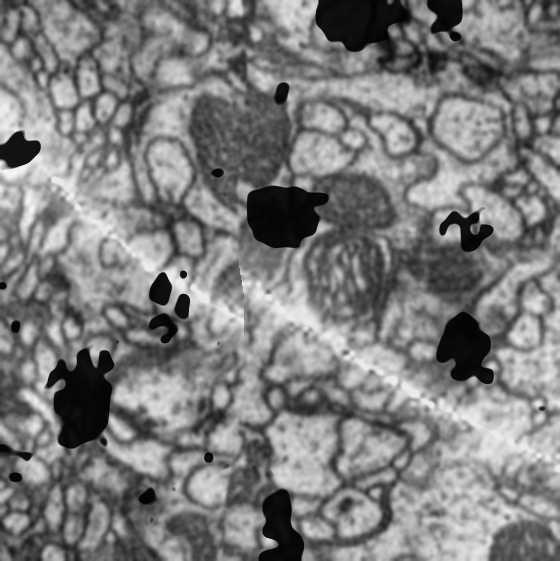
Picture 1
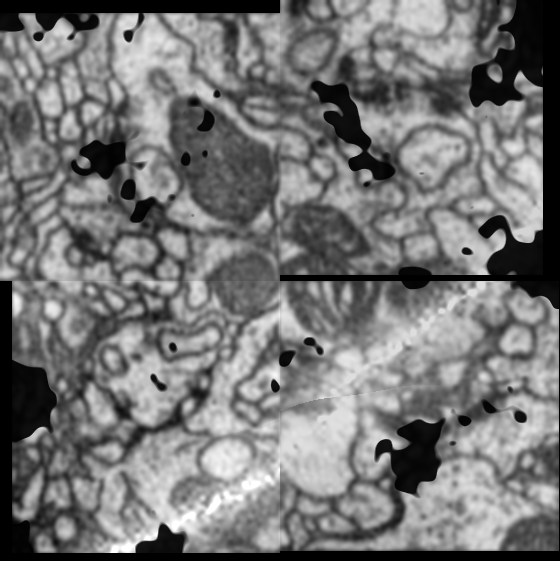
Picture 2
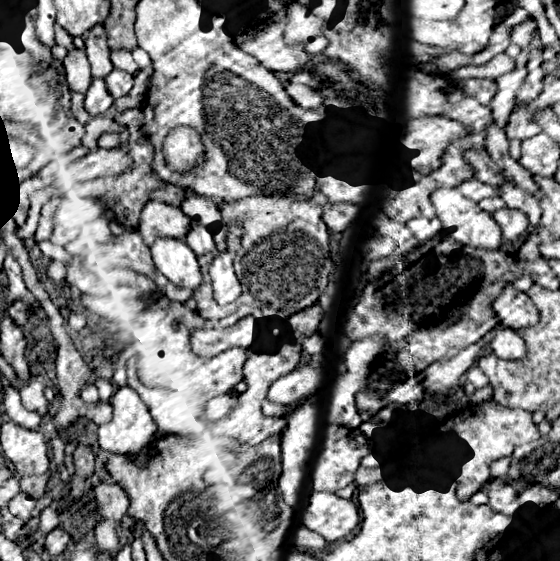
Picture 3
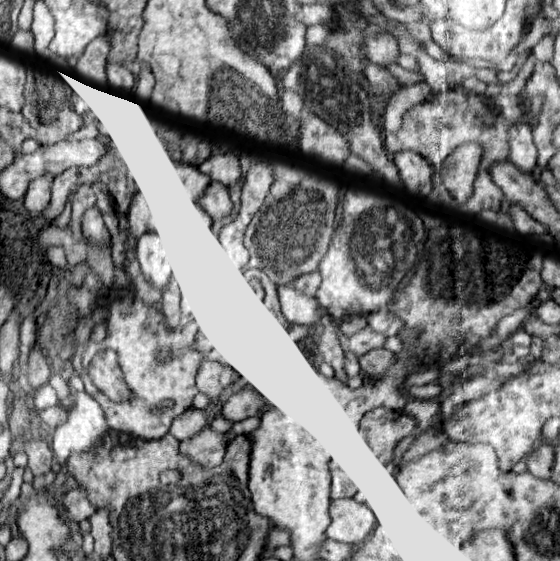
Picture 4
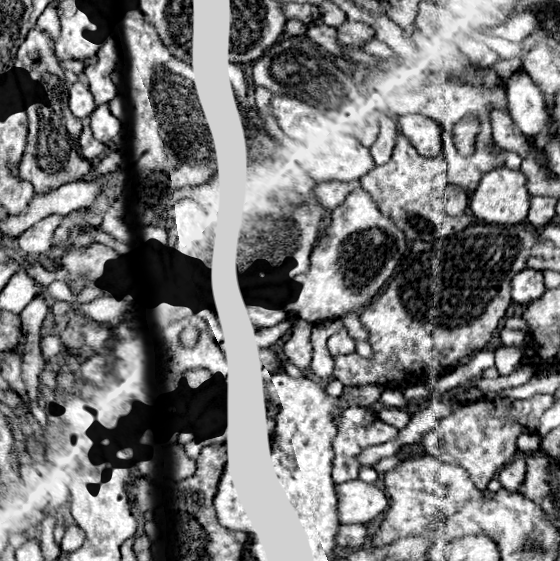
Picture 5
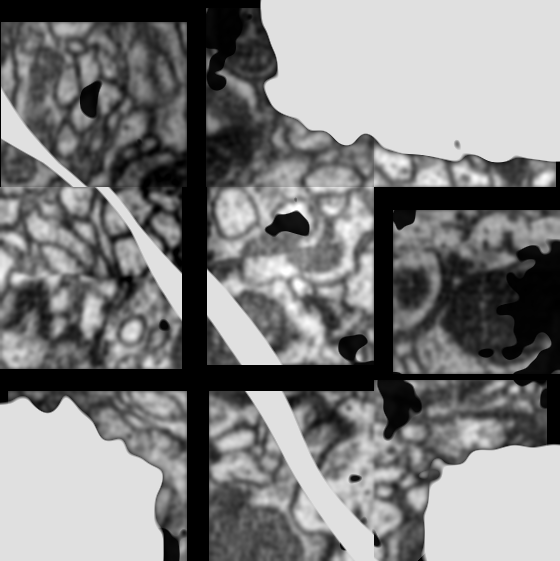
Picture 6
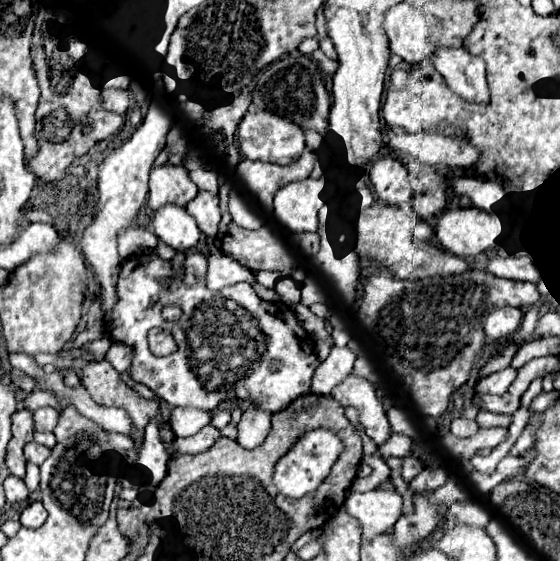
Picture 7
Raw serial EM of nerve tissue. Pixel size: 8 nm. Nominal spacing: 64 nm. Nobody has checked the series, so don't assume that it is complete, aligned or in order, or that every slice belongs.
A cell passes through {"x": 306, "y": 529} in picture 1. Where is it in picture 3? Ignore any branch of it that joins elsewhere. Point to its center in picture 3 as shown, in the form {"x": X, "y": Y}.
{"x": 304, "y": 538}

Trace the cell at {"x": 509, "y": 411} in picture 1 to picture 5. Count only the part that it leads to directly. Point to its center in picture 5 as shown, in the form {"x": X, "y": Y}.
{"x": 480, "y": 438}

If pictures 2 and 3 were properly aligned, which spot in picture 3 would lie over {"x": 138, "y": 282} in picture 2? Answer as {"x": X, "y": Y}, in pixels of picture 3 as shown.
{"x": 161, "y": 277}

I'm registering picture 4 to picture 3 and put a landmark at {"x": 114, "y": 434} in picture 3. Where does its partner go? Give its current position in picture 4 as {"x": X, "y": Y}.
{"x": 72, "y": 440}

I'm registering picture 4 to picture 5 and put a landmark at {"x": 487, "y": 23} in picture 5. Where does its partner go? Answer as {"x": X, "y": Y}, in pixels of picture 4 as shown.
{"x": 485, "y": 54}

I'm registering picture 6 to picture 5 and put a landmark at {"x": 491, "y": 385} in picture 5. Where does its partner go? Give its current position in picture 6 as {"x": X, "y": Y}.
{"x": 514, "y": 400}

